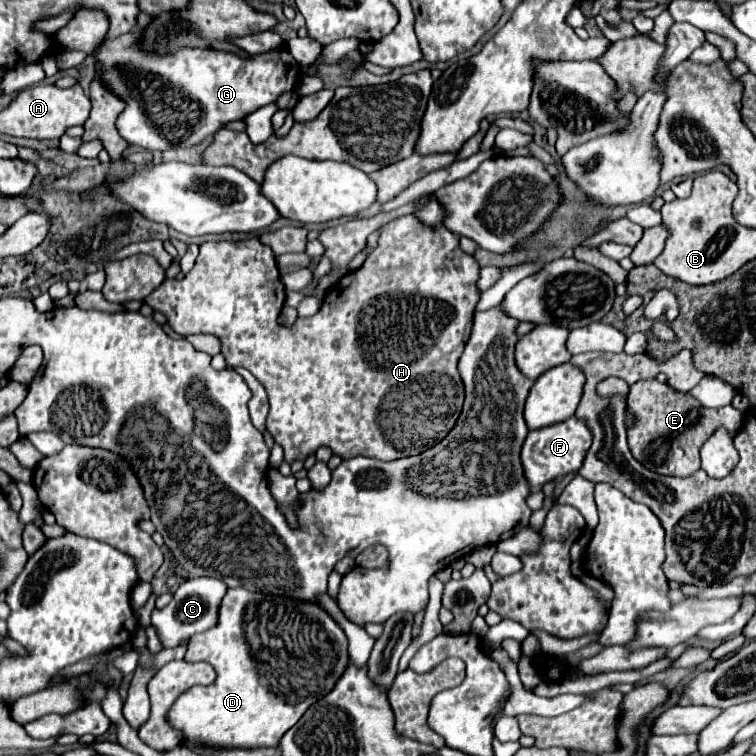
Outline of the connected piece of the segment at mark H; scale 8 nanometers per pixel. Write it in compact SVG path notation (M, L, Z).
M406 215L398 217L380 229L378 237L378 247L368 255L364 265L350 275L342 275L332 287L328 287L322 307L318 309L316 315L312 317L298 317L298 321L292 327L280 327L276 323L282 307L284 307L284 285L280 281L276 257L270 247L260 243L258 237L250 237L244 241L206 241L200 245L200 255L196 259L196 265L184 275L184 279L166 279L158 289L154 289L146 303L154 311L162 311L168 317L170 327L176 333L182 335L192 335L192 333L212 333L222 341L222 355L226 357L226 363L230 367L244 367L248 369L266 389L268 401L270 401L270 413L266 419L266 429L272 433L274 441L282 445L284 449L284 461L292 465L294 461L304 461L308 455L316 453L320 447L330 447L334 455L342 459L352 459L358 455L364 457L374 457L380 461L392 461L392 459L402 459L410 455L420 455L422 451L434 447L440 443L454 427L462 403L464 403L464 383L462 377L458 377L458 359L464 351L466 341L470 339L472 331L472 317L474 309L480 299L480 291L476 287L478 281L478 263L472 255L462 253L460 249L460 237L448 231L442 225L436 227L426 227L416 215Z

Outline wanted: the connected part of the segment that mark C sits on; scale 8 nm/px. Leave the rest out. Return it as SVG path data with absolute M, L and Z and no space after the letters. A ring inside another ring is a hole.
M192 577L184 581L164 609L152 611L152 625L162 647L176 647L182 641L188 641L194 633L210 629L214 621L218 621L218 605L222 601L222 593L226 593L226 585L212 577Z

